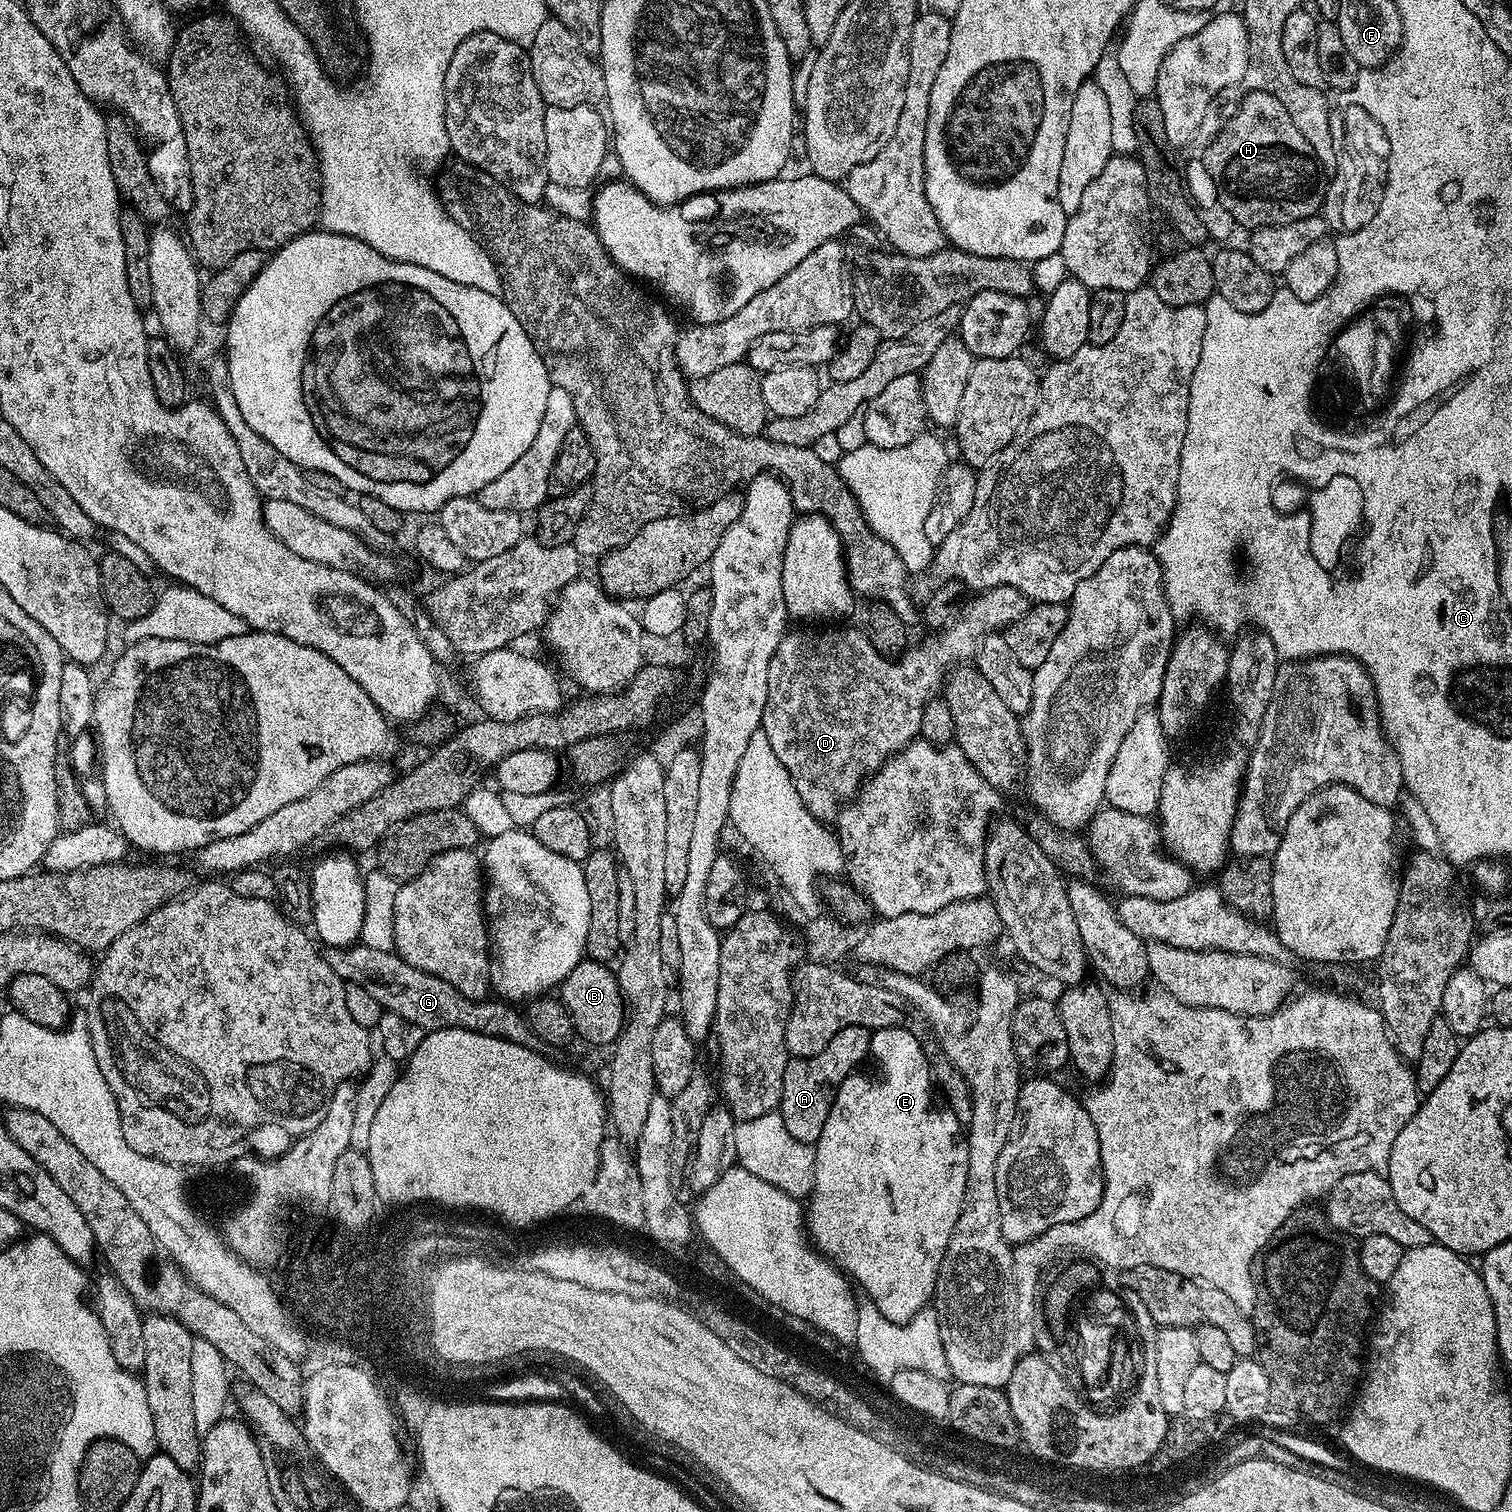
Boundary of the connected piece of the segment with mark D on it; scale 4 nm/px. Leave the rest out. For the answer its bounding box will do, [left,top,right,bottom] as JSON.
[760,586,1030,822]

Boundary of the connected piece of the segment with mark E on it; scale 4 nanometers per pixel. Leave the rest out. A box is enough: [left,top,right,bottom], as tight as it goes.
[806,1028,968,1324]

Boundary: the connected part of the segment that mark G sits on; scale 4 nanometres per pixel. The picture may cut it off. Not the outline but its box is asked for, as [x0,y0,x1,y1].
[323,942,537,1047]

